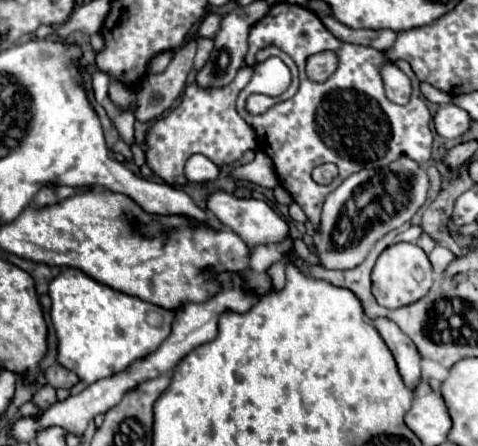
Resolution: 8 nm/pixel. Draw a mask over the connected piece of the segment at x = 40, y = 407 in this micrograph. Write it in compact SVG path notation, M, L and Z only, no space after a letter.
M45 384L45 386L37 388L37 390L35 390L35 394L31 396L31 402L37 406L37 412L47 410L51 404L55 404L55 402L57 402L55 388L53 388L53 386L49 386L49 384Z

